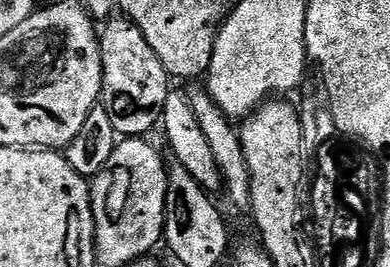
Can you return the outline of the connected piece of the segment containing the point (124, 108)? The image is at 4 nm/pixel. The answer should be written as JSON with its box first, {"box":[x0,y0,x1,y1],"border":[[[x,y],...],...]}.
{"box":[100,16,172,136],"border":[[[114,16],[101,27],[100,56],[102,57],[102,93],[100,104],[108,112],[108,120],[112,120],[112,128],[118,136],[146,136],[149,130],[162,121],[164,104],[170,100],[172,79],[164,64],[160,64],[160,56],[152,52],[148,40],[144,40],[144,32],[129,18]]]}

